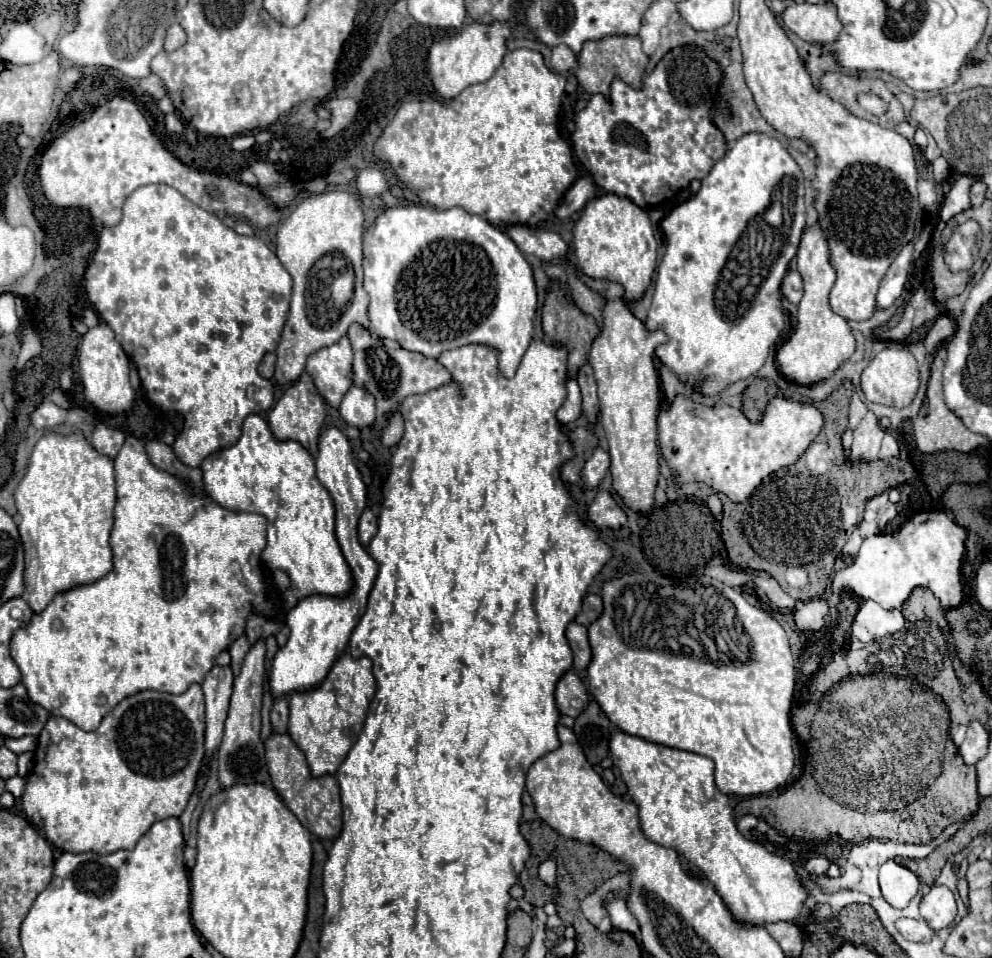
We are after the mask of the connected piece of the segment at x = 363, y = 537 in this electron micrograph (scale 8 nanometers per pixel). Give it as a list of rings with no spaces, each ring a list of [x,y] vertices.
[[[365,508],[365,512],[359,518],[359,542],[367,548],[375,534],[377,534],[377,518],[369,508]]]

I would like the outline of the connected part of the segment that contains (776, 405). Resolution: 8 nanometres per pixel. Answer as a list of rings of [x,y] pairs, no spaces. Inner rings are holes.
[[[677,394],[667,410],[659,414],[661,454],[681,484],[703,482],[733,502],[745,502],[749,494],[783,466],[791,466],[807,450],[823,426],[823,416],[815,406],[775,398],[759,424],[745,418],[739,408],[713,406],[705,408],[691,428],[691,398]]]

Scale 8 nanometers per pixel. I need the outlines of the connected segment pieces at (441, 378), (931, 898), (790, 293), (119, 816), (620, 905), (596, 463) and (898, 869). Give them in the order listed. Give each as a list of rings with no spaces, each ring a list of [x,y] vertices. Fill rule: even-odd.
[[[357,322],[353,326],[349,326],[347,336],[351,340],[353,354],[355,354],[355,358],[353,358],[353,384],[367,388],[377,400],[377,420],[371,426],[373,430],[383,430],[389,422],[385,418],[389,414],[393,414],[407,396],[425,394],[429,390],[437,390],[437,388],[453,382],[453,376],[437,360],[425,358],[417,352],[395,348],[395,346],[389,346],[389,350],[387,350],[383,340],[371,336],[371,332]]]
[[[933,884],[921,900],[921,916],[933,930],[943,930],[953,922],[957,914],[955,896],[949,888]]]
[[[787,272],[787,276],[783,278],[783,284],[781,284],[781,294],[791,304],[799,304],[801,296],[803,296],[803,282],[801,282],[799,272]]]
[[[191,684],[187,688],[187,692],[173,696],[173,694],[165,694],[165,692],[153,692],[153,690],[145,690],[145,692],[137,692],[129,698],[125,698],[113,712],[109,712],[101,726],[93,732],[85,732],[79,726],[75,726],[73,722],[65,720],[65,718],[55,718],[51,716],[43,728],[43,732],[39,734],[39,744],[35,750],[35,764],[31,768],[31,772],[27,775],[27,786],[25,792],[21,796],[21,804],[23,804],[23,812],[27,814],[27,818],[33,820],[33,824],[45,834],[45,838],[59,850],[63,852],[73,852],[73,854],[81,854],[81,852],[97,852],[97,854],[111,854],[117,850],[133,850],[137,840],[153,826],[153,822],[165,820],[165,818],[179,818],[181,812],[185,810],[193,790],[195,790],[195,780],[201,768],[201,758],[203,758],[203,732],[205,732],[205,704],[203,704],[203,692],[199,684]]]
[[[609,898],[609,900],[607,900],[607,910],[609,910],[609,917],[613,928],[631,932],[631,934],[635,934],[635,936],[639,934],[639,924],[637,924],[635,916],[629,912],[625,898],[621,898],[621,900]]]
[[[595,448],[593,456],[585,462],[583,470],[581,470],[581,482],[583,482],[583,490],[593,490],[599,486],[599,482],[603,480],[605,472],[609,470],[611,458],[605,450]]]
[[[887,860],[879,870],[879,886],[881,886],[883,898],[893,908],[905,908],[913,900],[913,896],[919,892],[921,882],[905,866],[893,860]]]

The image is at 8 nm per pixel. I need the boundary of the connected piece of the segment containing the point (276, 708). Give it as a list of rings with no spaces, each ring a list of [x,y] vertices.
[[[277,698],[271,708],[271,726],[277,734],[287,734],[287,720],[289,720],[289,704],[287,698]]]

